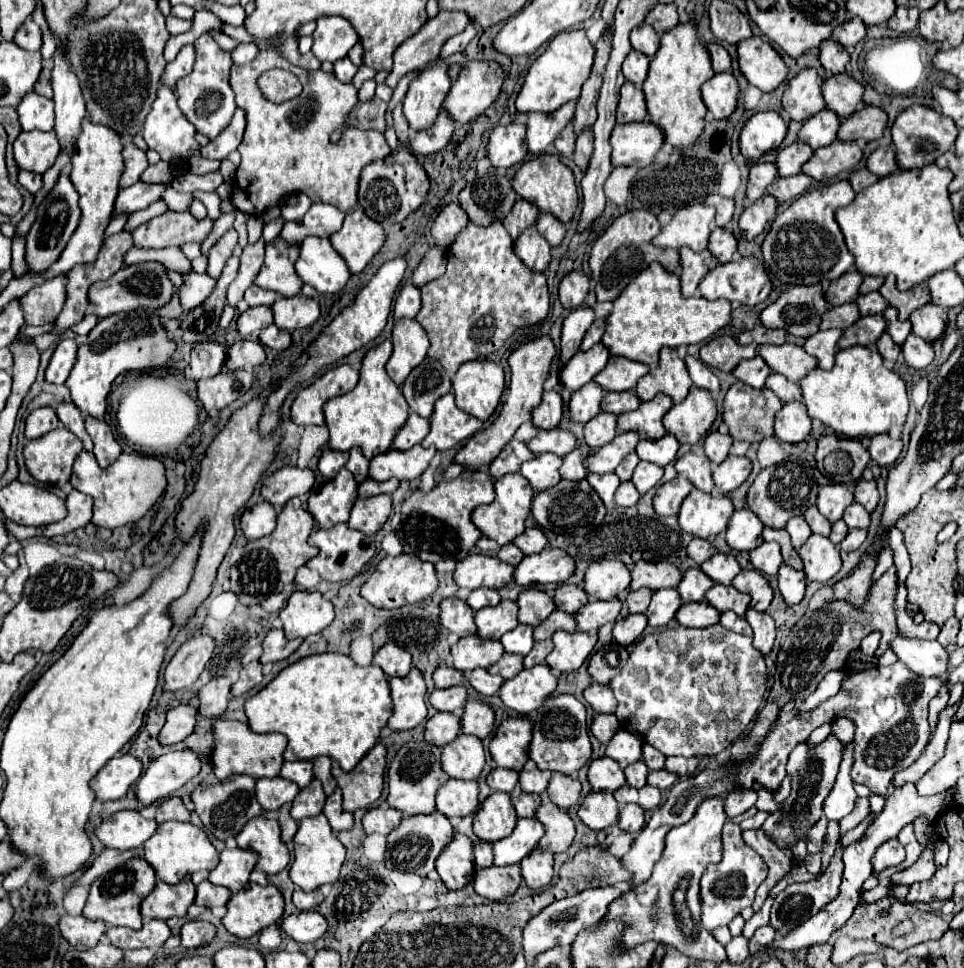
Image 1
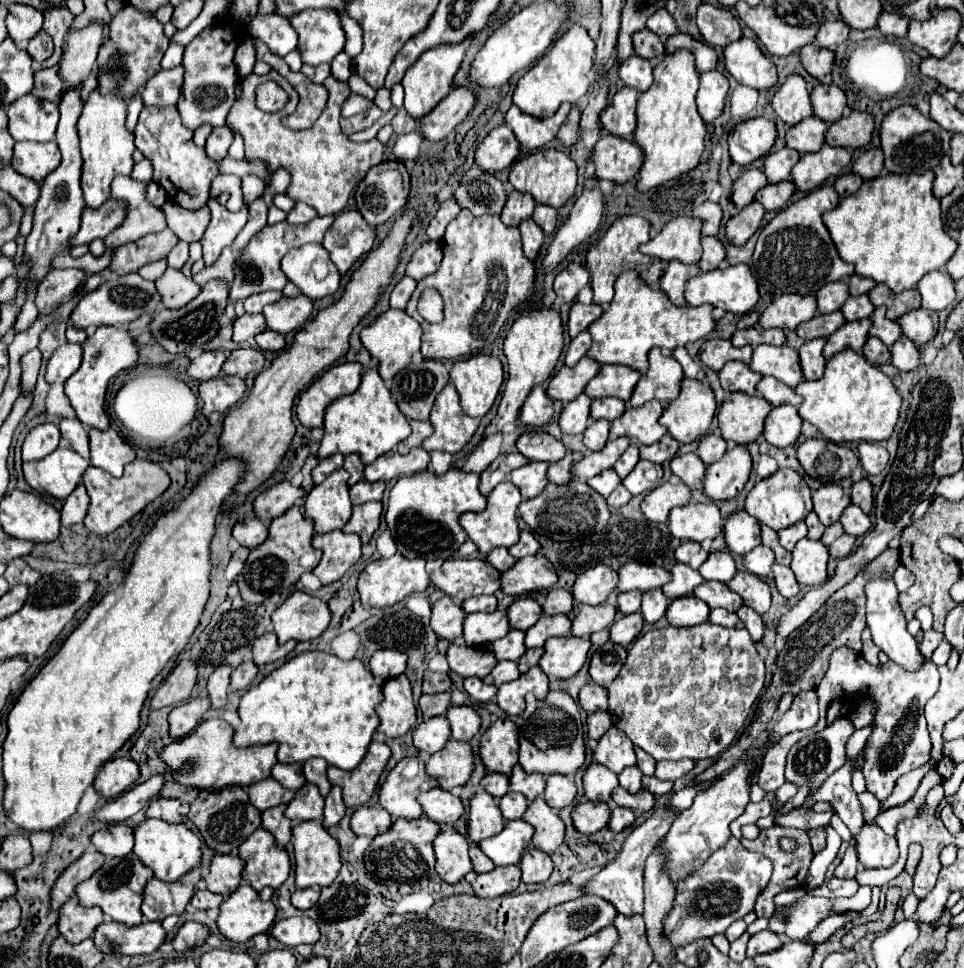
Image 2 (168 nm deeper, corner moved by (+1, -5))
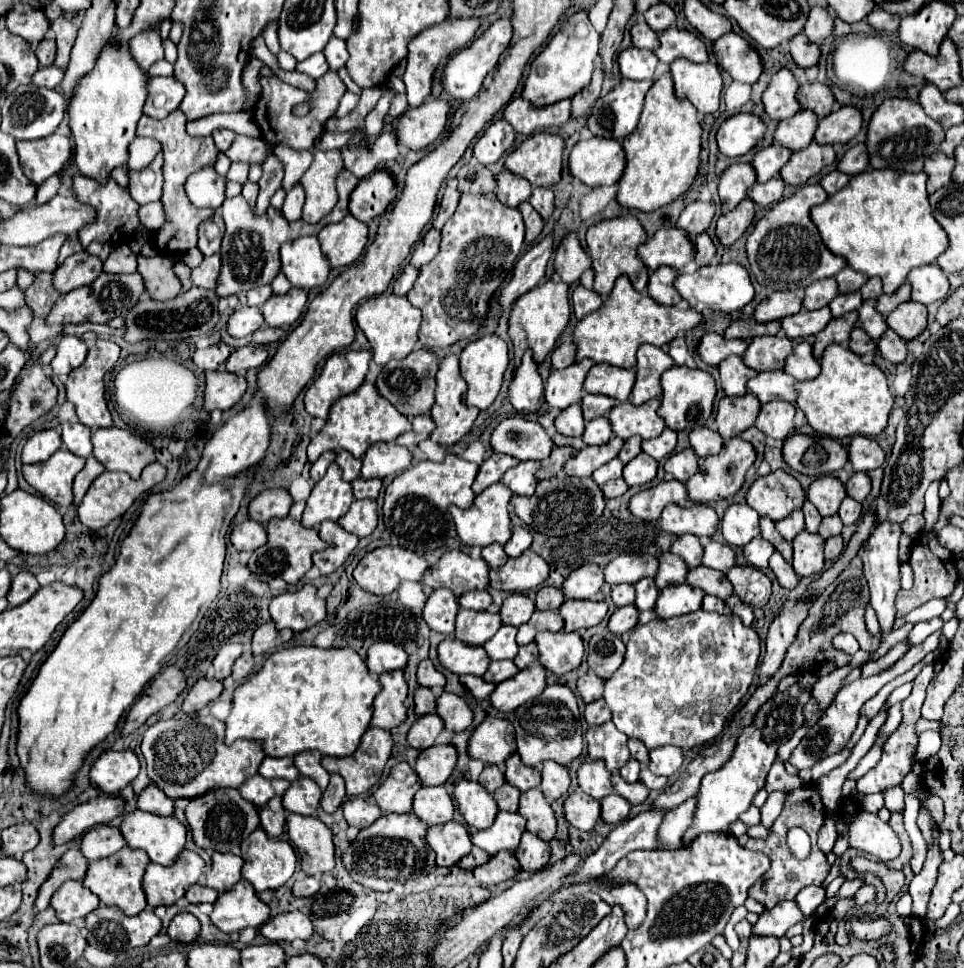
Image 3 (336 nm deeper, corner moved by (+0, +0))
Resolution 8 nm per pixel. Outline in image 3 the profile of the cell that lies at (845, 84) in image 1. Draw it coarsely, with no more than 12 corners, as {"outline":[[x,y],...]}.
{"outline":[[806,83],[798,101],[820,119],[832,113],[834,95],[824,83]]}

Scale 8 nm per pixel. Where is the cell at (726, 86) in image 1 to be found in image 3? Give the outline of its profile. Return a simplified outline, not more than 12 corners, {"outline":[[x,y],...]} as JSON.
{"outline":[[686,59],[670,65],[678,99],[700,115],[718,111],[718,65]]}

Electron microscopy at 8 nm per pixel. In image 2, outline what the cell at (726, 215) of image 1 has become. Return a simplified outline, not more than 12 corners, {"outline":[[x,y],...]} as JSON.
{"outline":[[703,202],[693,216],[703,220],[705,236],[717,236],[721,216],[719,204]]}

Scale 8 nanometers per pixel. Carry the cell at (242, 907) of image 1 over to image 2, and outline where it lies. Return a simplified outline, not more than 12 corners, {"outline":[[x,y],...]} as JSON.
{"outline":[[239,886],[221,904],[219,932],[247,942],[275,922],[275,904]]}

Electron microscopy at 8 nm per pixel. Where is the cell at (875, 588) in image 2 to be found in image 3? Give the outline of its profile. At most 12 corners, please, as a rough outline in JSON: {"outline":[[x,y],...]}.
{"outline":[[878,525],[862,549],[882,633],[896,619],[900,525]]}

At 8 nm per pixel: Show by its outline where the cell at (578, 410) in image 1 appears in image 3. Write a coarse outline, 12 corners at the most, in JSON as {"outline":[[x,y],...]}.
{"outline":[[580,403],[562,409],[554,421],[558,433],[578,437],[584,433]]}

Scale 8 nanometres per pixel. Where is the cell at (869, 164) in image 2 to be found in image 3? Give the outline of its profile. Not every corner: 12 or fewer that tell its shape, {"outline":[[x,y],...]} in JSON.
{"outline":[[864,143],[850,147],[838,169],[858,175],[870,165]]}

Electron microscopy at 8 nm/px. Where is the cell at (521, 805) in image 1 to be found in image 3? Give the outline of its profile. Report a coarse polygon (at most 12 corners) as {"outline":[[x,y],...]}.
{"outline":[[508,783],[492,793],[502,811],[518,811],[520,791]]}

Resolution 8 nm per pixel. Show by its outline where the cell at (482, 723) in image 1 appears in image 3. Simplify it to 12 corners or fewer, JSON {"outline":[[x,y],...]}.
{"outline":[[442,693],[436,711],[446,729],[468,729],[474,713],[454,693]]}

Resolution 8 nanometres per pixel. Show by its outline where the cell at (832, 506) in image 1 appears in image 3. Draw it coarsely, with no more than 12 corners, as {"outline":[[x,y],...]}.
{"outline":[[832,475],[814,479],[808,499],[822,517],[836,515],[846,487]]}

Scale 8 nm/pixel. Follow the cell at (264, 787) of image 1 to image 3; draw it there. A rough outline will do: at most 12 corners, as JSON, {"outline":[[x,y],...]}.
{"outline":[[250,777],[240,787],[244,799],[256,807],[276,795],[270,779]]}

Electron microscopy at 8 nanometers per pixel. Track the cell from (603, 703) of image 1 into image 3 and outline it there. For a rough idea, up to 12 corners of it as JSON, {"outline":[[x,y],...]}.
{"outline":[[588,671],[578,679],[584,703],[602,699],[604,681]]}

